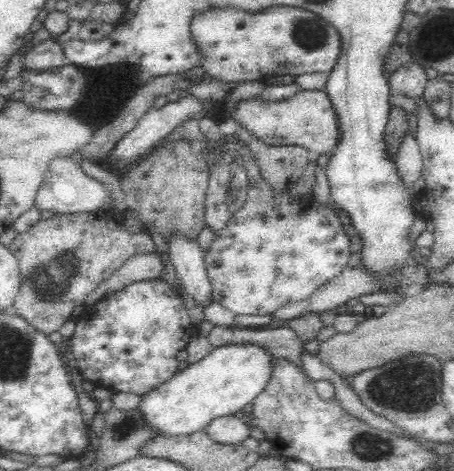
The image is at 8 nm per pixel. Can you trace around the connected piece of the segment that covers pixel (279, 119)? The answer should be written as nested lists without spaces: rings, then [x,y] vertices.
[[[324,89],[299,90],[287,99],[265,103],[261,103],[261,100],[252,97],[240,101],[238,106],[232,110],[228,108],[225,113],[227,111],[230,115],[227,119],[233,119],[236,123],[240,123],[241,127],[244,127],[249,133],[253,133],[257,139],[266,145],[302,146],[313,156],[318,157],[323,154],[331,155],[339,143],[338,117]]]

